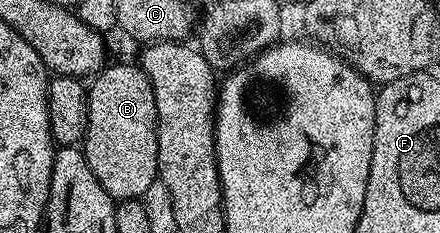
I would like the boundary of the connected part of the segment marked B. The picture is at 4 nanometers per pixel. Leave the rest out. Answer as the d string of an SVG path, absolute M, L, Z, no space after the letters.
M139 64L112 65L101 68L95 74L93 85L88 90L88 122L84 132L82 148L84 158L94 171L94 179L102 183L102 187L112 200L135 201L143 198L144 192L158 179L158 107L154 103L154 87L150 87L150 79L144 74Z

